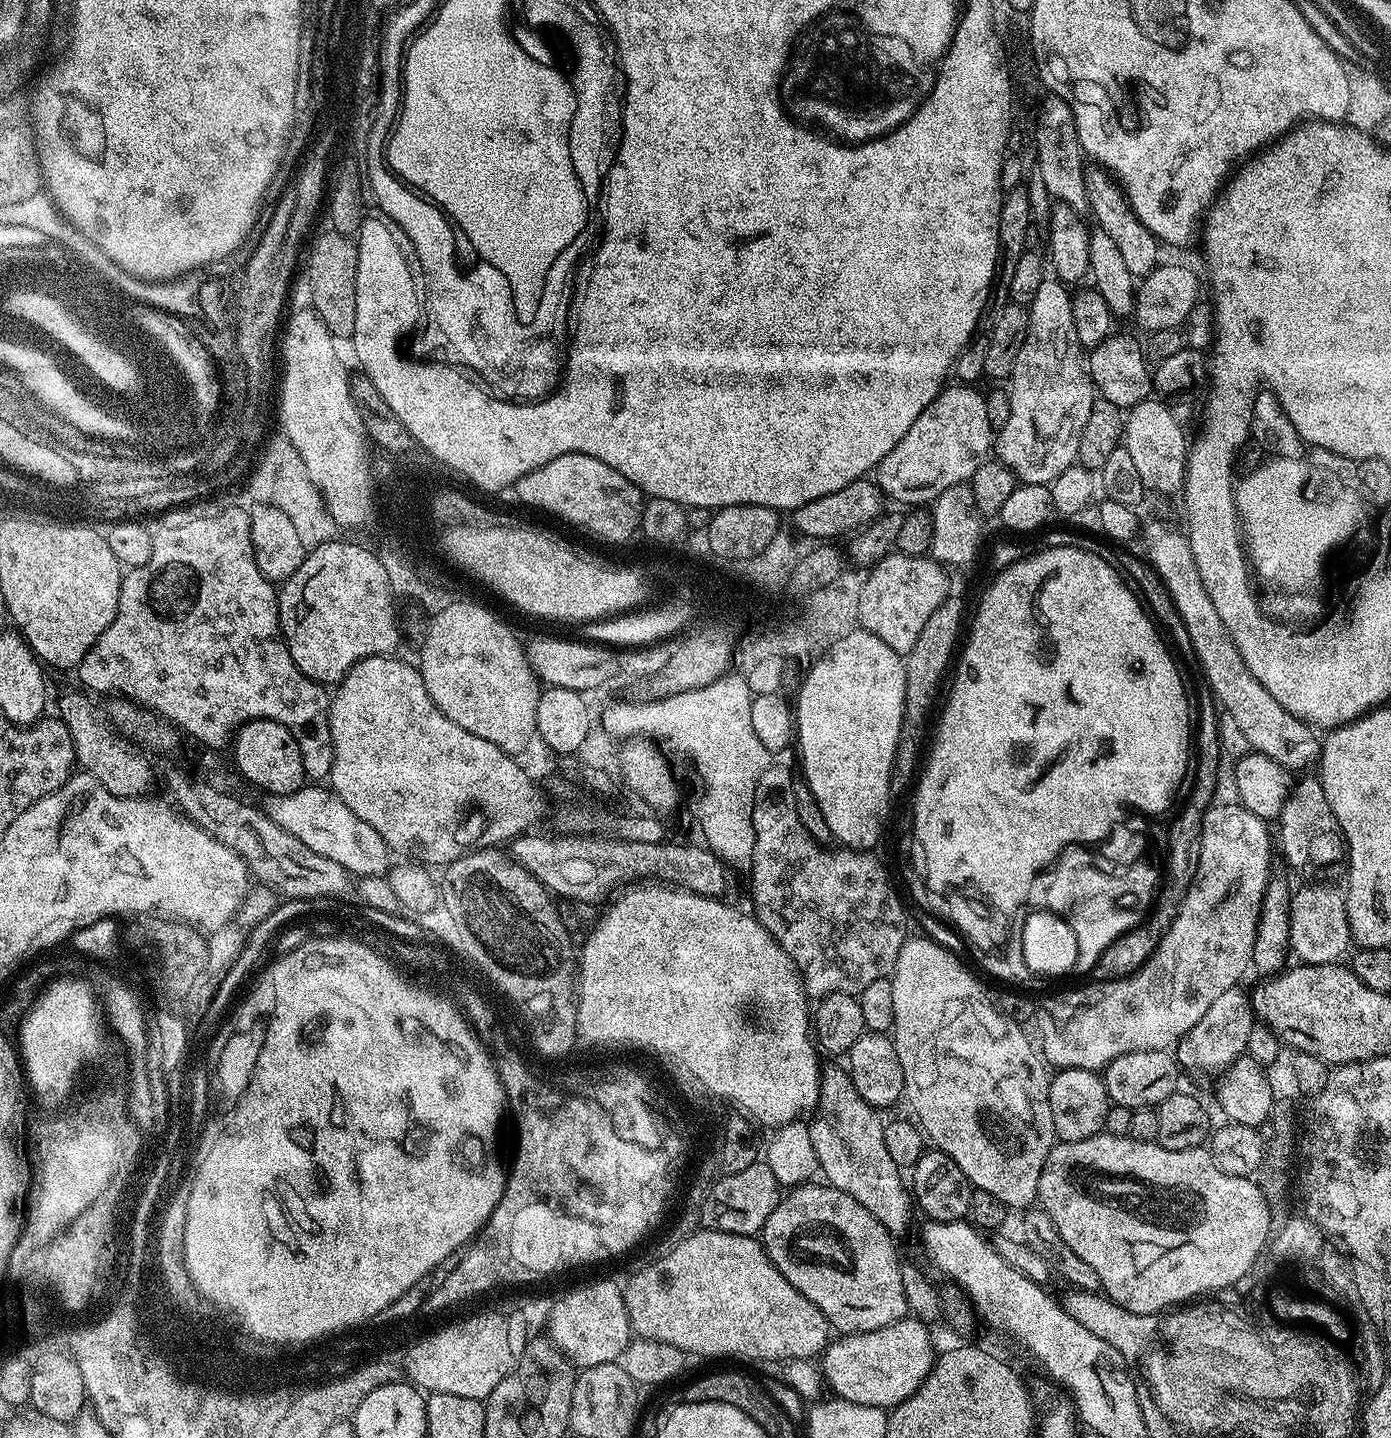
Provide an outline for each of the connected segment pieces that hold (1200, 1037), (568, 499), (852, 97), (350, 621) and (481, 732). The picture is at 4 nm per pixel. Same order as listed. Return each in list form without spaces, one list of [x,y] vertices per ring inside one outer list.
[[[1239,987],[1226,990],[1226,994],[1219,996],[1210,1005],[1210,1010],[1206,1010],[1206,1014],[1202,1014],[1202,1018],[1198,1018],[1198,1022],[1194,1022],[1191,1030],[1180,1039],[1179,1044],[1174,1049],[1174,1055],[1176,1063],[1180,1065],[1181,1069],[1193,1068],[1196,1072],[1221,1072],[1224,1074],[1247,1053],[1250,1030],[1254,1027],[1254,1013],[1249,993],[1240,991]]]
[[[578,452],[562,454],[546,462],[543,471],[533,473],[520,484],[520,494],[532,504],[552,508],[552,511],[577,523],[588,524],[593,531],[612,539],[628,536],[636,520],[643,518],[646,503],[644,493],[635,488],[627,476],[618,474],[618,470],[590,454]]]
[[[833,10],[821,16],[799,37],[780,81],[780,99],[787,115],[797,121],[817,129],[825,128],[820,130],[837,141],[862,144],[888,135],[892,129],[909,120],[930,91],[930,76],[924,73],[927,72],[925,65],[914,58],[906,42],[869,32],[855,15],[847,16],[840,11]]]
[[[327,540],[324,544],[313,547],[307,553],[302,562],[302,566],[298,566],[298,570],[294,570],[294,574],[290,579],[283,581],[282,587],[278,592],[280,598],[280,631],[284,634],[284,640],[288,643],[290,650],[290,658],[294,658],[294,662],[298,666],[298,670],[302,670],[302,674],[306,674],[312,680],[316,680],[319,684],[325,686],[336,686],[344,679],[344,676],[354,667],[360,660],[365,660],[371,656],[387,656],[395,653],[396,647],[401,647],[402,639],[400,628],[396,620],[396,605],[392,596],[392,588],[390,580],[386,576],[386,569],[379,562],[377,553],[371,547],[354,544],[349,540]]]
[[[453,599],[440,613],[430,620],[429,632],[425,644],[418,650],[420,677],[426,686],[426,694],[450,718],[458,722],[462,730],[494,742],[503,752],[520,754],[531,740],[537,739],[536,719],[538,718],[538,698],[542,691],[541,681],[530,666],[528,654],[523,643],[516,641],[516,636],[491,612],[472,600]]]

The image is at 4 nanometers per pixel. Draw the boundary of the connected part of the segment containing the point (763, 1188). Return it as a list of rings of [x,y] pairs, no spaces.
[[[757,1162],[748,1166],[745,1171],[739,1171],[738,1174],[731,1175],[730,1178],[719,1180],[711,1190],[708,1200],[698,1211],[698,1217],[704,1223],[701,1225],[710,1232],[756,1236],[762,1232],[767,1218],[774,1213],[774,1208],[778,1206],[781,1199],[782,1186],[778,1182],[778,1178],[774,1178],[774,1170],[770,1170],[770,1166],[766,1162]]]

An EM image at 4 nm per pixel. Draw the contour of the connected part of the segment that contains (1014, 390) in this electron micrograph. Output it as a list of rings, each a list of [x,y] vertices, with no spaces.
[[[1046,278],[1042,286],[1038,286],[1038,294],[1034,294],[1028,308],[1026,342],[1022,342],[1022,350],[1018,350],[1018,362],[1010,377],[1010,419],[1006,426],[998,429],[994,440],[995,455],[1025,484],[1051,485],[1052,480],[1062,474],[1062,470],[1077,463],[1082,426],[1086,426],[1090,406],[1094,406],[1098,399],[1096,386],[1088,372],[1085,349],[1078,342],[1078,330],[1074,330],[1072,298],[1073,293],[1055,278]]]

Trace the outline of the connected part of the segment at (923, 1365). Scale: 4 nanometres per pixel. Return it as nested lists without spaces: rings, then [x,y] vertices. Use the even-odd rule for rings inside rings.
[[[903,1318],[881,1329],[841,1335],[822,1353],[822,1376],[841,1400],[862,1406],[891,1410],[901,1404],[930,1374],[934,1363],[929,1325],[915,1318]]]

